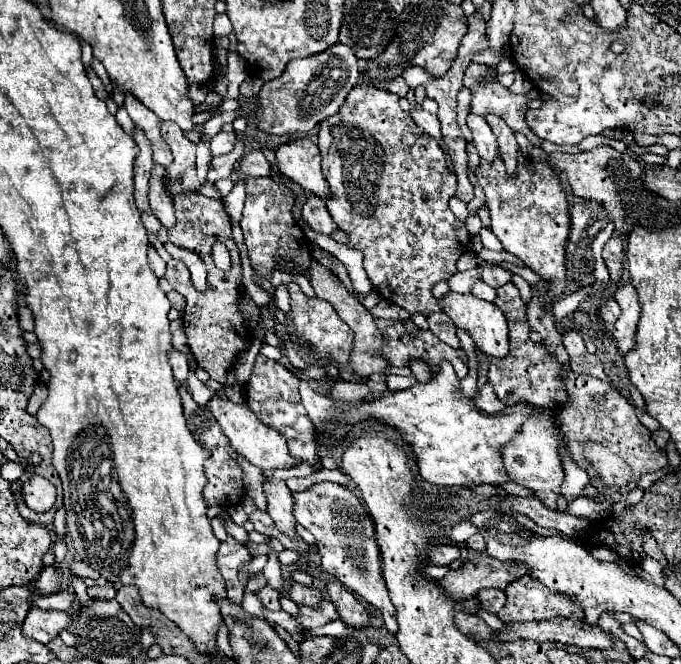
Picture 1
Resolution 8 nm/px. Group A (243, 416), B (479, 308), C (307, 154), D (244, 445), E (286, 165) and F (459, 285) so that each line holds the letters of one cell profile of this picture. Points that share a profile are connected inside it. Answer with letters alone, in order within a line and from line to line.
A D
B
C E
F

